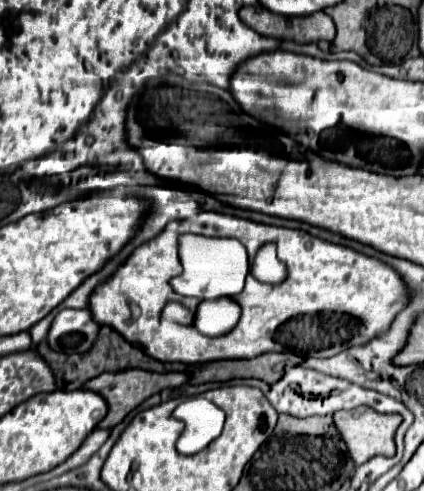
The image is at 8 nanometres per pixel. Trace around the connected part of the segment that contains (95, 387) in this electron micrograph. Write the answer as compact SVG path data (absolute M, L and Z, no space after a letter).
M122 370L122 372L106 372L96 378L90 378L84 382L84 390L100 394L106 404L108 404L108 414L98 422L98 428L114 428L130 410L134 410L138 404L142 404L148 396L164 390L164 388L176 388L188 382L186 374L180 372L168 372L168 374L156 374L156 372L146 372L146 370Z

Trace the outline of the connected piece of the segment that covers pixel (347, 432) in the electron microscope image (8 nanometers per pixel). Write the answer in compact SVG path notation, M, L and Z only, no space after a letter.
M358 406L354 410L340 410L334 412L332 422L336 430L340 432L342 440L348 446L348 454L354 460L354 464L362 464L374 456L394 456L394 432L402 422L400 414L378 414L376 410L370 410L368 406Z

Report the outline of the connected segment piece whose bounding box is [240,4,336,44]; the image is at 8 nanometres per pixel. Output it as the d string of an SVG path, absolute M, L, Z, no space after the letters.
M256 4L256 6L242 8L240 18L244 24L248 24L252 30L256 30L262 36L274 36L280 40L296 40L300 44L308 44L314 40L332 42L336 36L334 22L324 12L304 16L304 18L290 18L290 16L274 14L266 10L264 6Z

